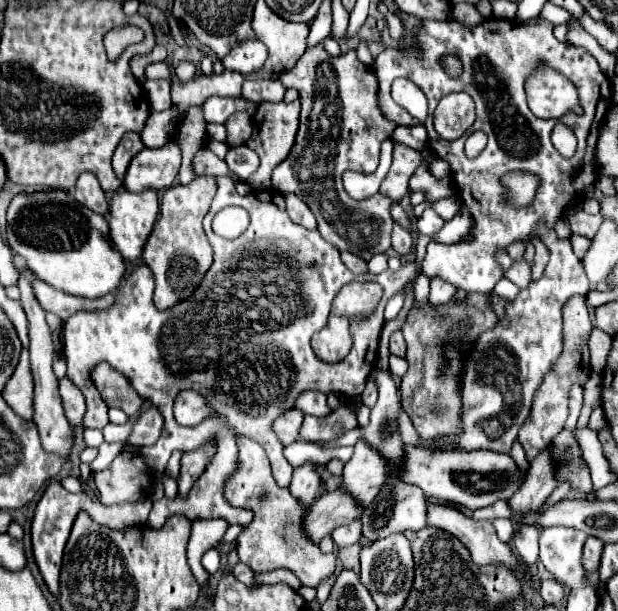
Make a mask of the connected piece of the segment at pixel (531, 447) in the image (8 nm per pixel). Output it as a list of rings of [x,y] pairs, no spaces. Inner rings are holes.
[[[573,296],[563,308],[563,342],[565,342],[563,354],[559,356],[559,360],[553,366],[553,370],[545,376],[543,383],[539,387],[539,392],[537,392],[537,396],[533,400],[531,418],[523,424],[523,428],[519,432],[519,440],[521,440],[521,446],[523,446],[525,456],[527,456],[529,462],[549,446],[549,442],[553,440],[553,436],[557,436],[557,432],[563,430],[563,424],[567,420],[570,387],[574,384],[584,386],[589,380],[591,366],[589,366],[587,340],[589,340],[591,328],[593,326],[591,326],[591,320],[589,320],[585,296]]]

